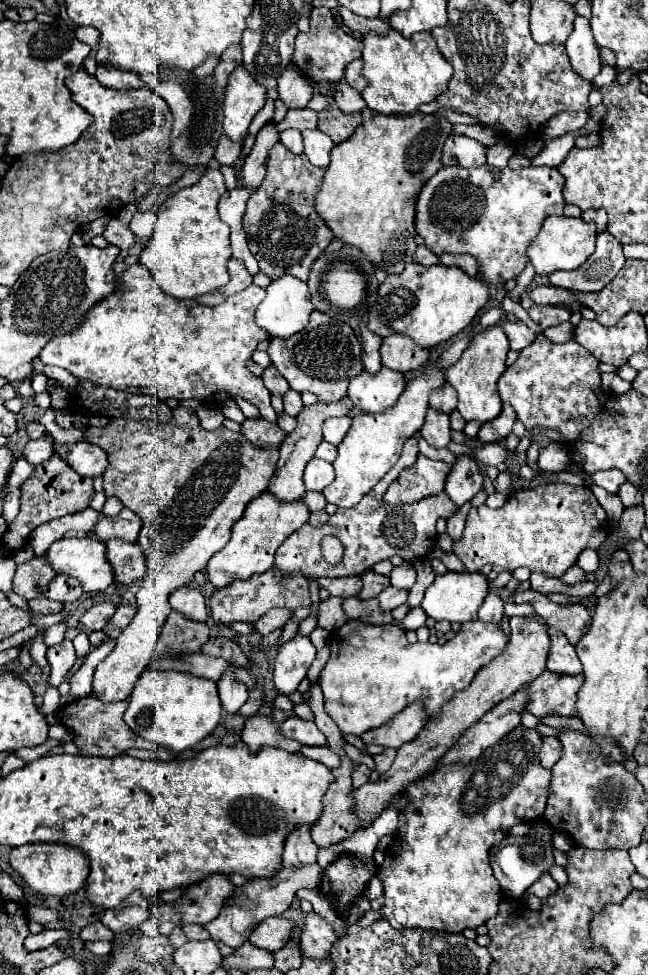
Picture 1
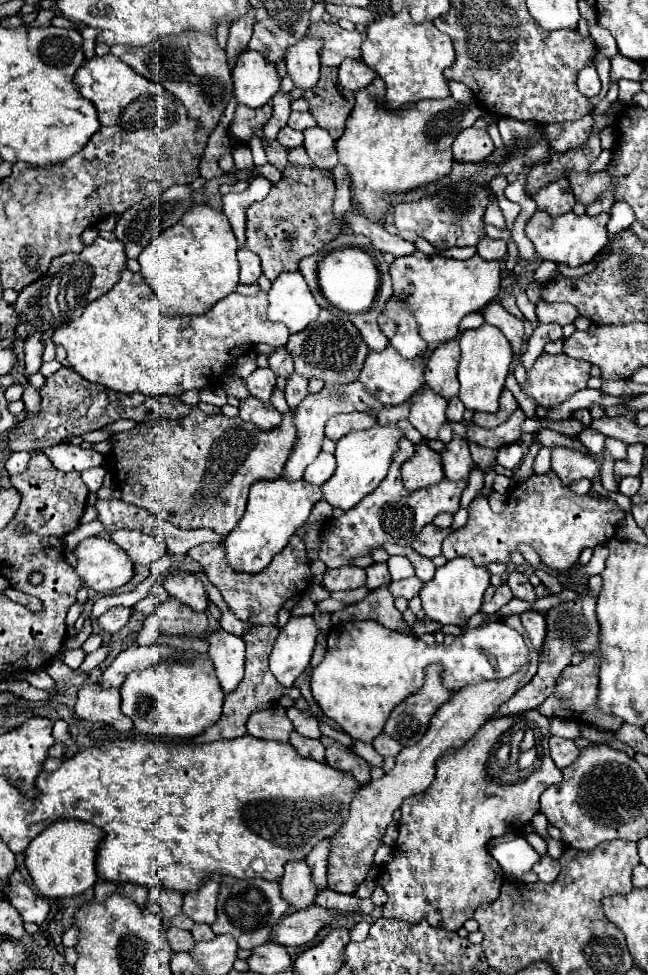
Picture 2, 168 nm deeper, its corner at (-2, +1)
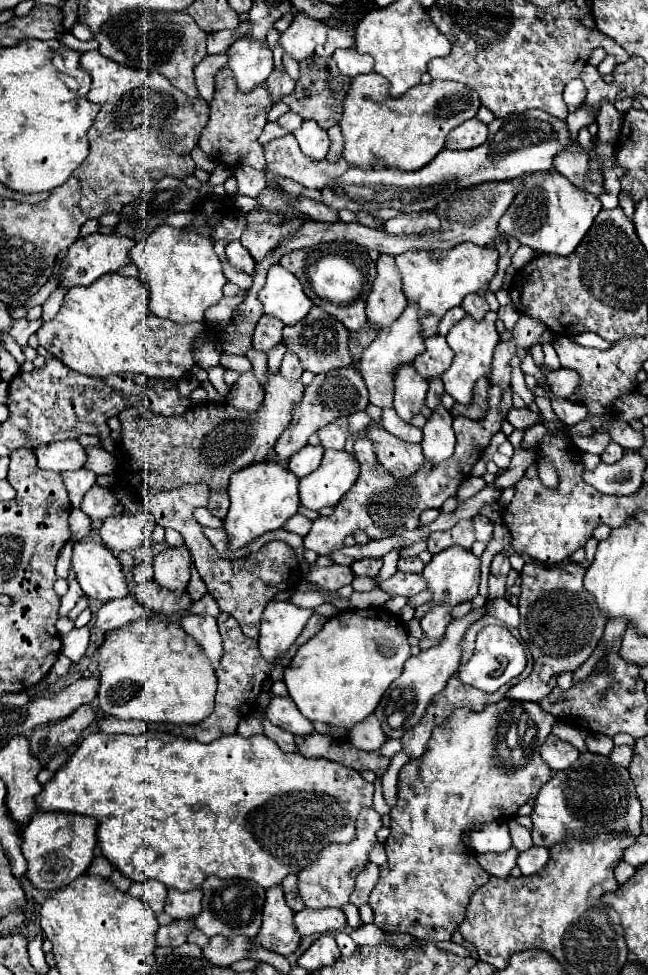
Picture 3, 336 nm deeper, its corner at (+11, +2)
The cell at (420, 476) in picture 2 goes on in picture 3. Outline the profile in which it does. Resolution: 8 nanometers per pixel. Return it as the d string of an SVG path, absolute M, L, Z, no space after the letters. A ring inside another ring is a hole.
M377 425L367 427L367 439L373 443L379 463L393 477L401 479L401 477L413 475L415 471L419 471L423 467L425 457L423 457L421 445L401 441Z

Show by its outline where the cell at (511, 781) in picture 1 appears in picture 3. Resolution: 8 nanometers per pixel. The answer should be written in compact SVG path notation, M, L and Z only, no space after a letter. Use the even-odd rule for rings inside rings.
M501 699L499 703L491 703L491 705L485 705L483 711L473 711L469 707L459 707L451 713L451 717L447 719L447 723L443 723L441 727L435 727L429 743L427 743L427 751L417 757L417 759L411 759L409 763L405 763L399 771L399 781L397 781L397 803L393 805L389 817L389 827L391 827L391 835L389 839L385 841L385 851L387 851L387 865L381 867L381 877L379 877L379 883L375 885L371 897L369 897L369 905L375 913L375 925L379 929L383 929L385 933L409 933L417 939L425 939L425 941L449 941L451 935L457 931L459 923L465 919L465 911L467 911L467 905L469 905L469 899L471 895L489 881L489 875L479 867L477 859L475 859L475 851L471 851L465 843L463 843L463 835L475 827L477 823L481 821L493 821L497 817L505 817L505 819L511 819L517 815L517 809L527 803L529 797L537 795L541 785L551 779L551 769L547 767L547 763L541 759L539 755L539 747L541 743L547 739L547 735L551 733L553 729L553 723L555 723L555 717L547 711L543 711L539 707L539 703L533 703L533 701L513 701L513 699Z

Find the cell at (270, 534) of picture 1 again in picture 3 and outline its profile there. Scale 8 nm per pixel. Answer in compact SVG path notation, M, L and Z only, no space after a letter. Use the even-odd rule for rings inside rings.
M263 461L249 465L235 475L231 475L229 481L229 499L231 507L225 517L225 531L231 541L231 549L239 549L249 545L253 539L283 527L283 523L293 517L299 509L299 493L297 493L299 479L283 465L273 461Z

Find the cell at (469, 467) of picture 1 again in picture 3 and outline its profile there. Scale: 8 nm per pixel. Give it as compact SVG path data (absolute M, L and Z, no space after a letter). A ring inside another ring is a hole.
M437 405L423 427L421 447L427 459L445 461L453 455L455 433L453 433L451 423L453 423L451 413L443 405Z

